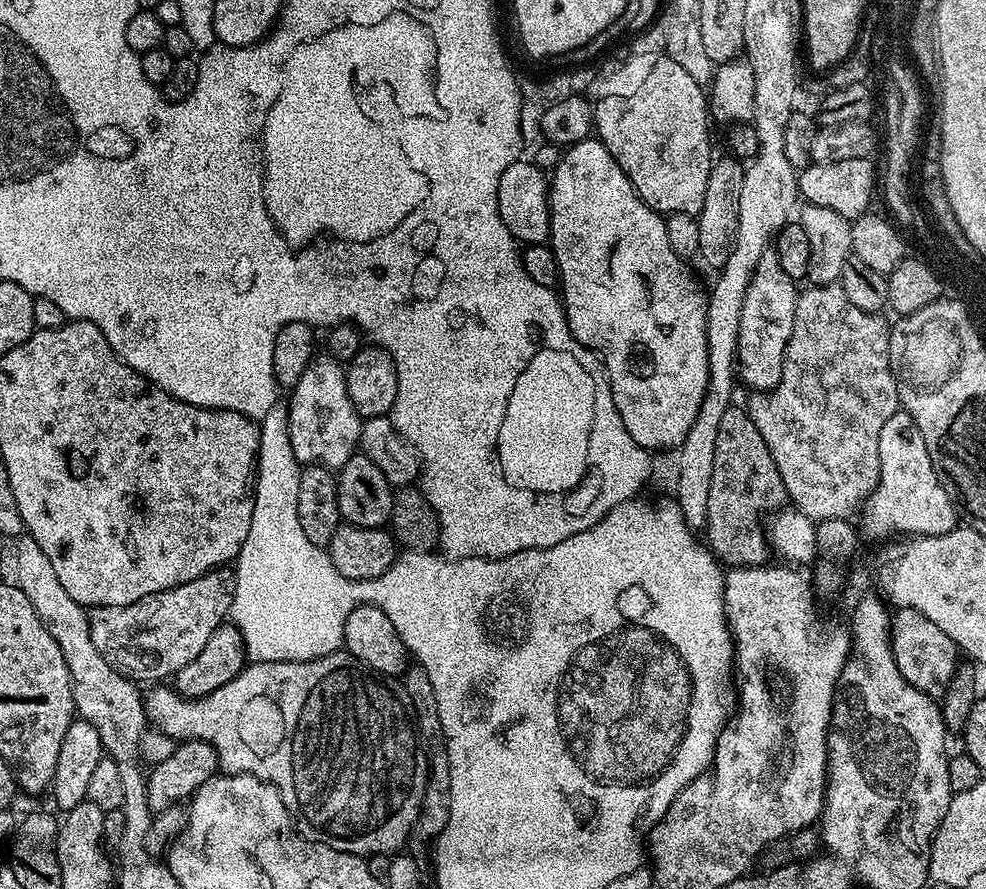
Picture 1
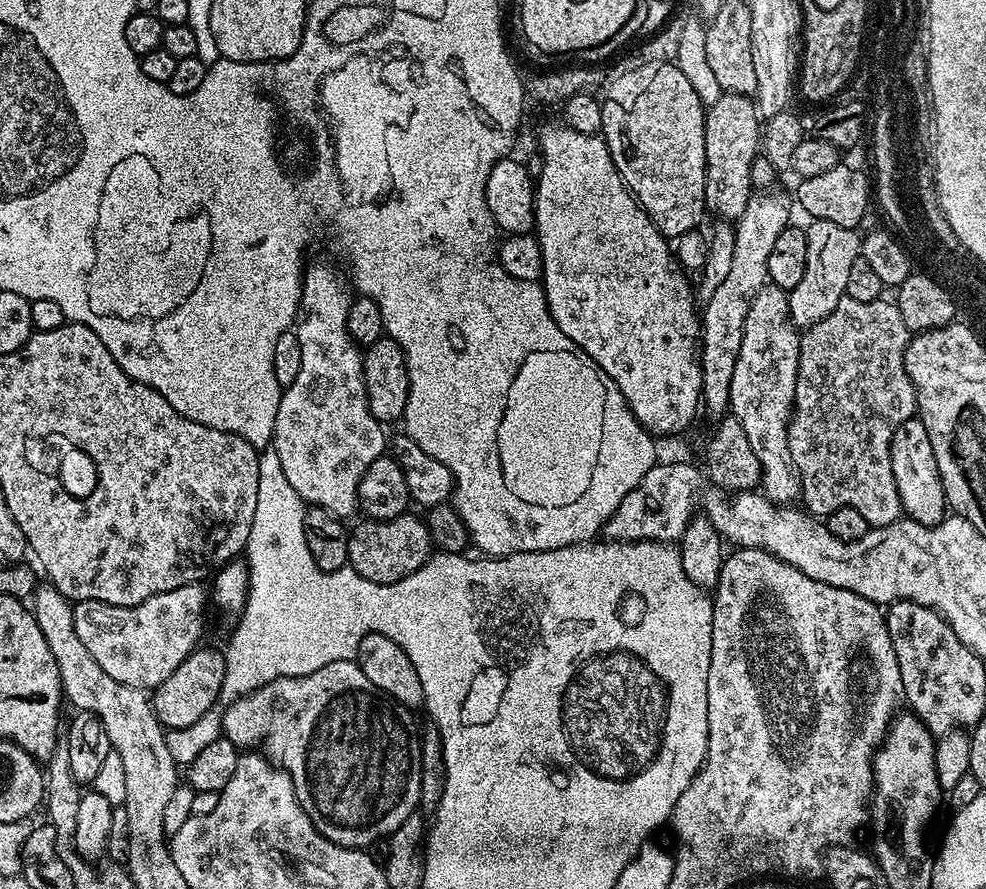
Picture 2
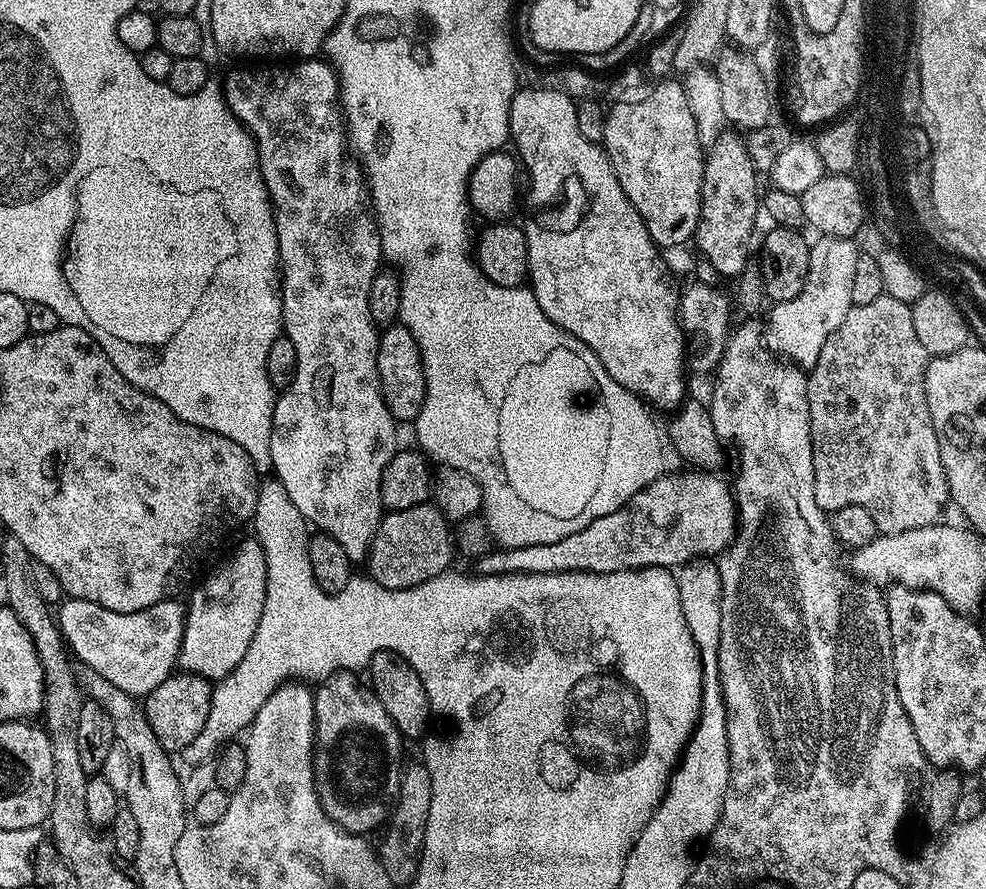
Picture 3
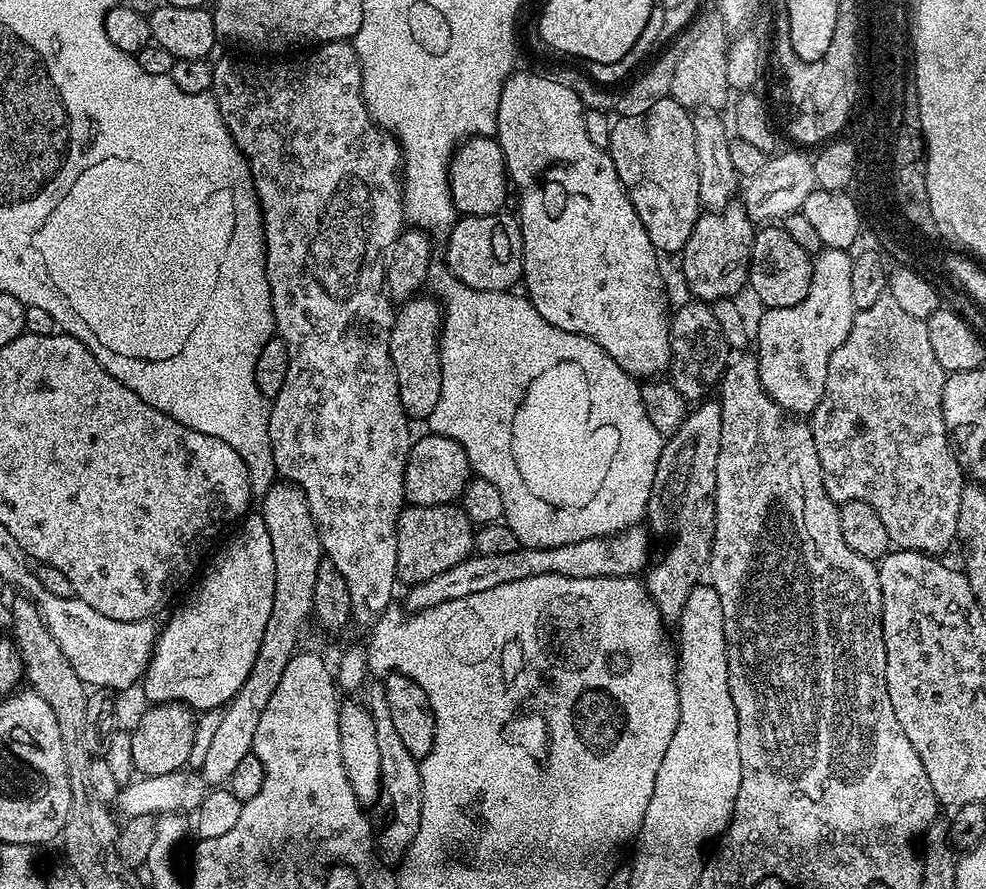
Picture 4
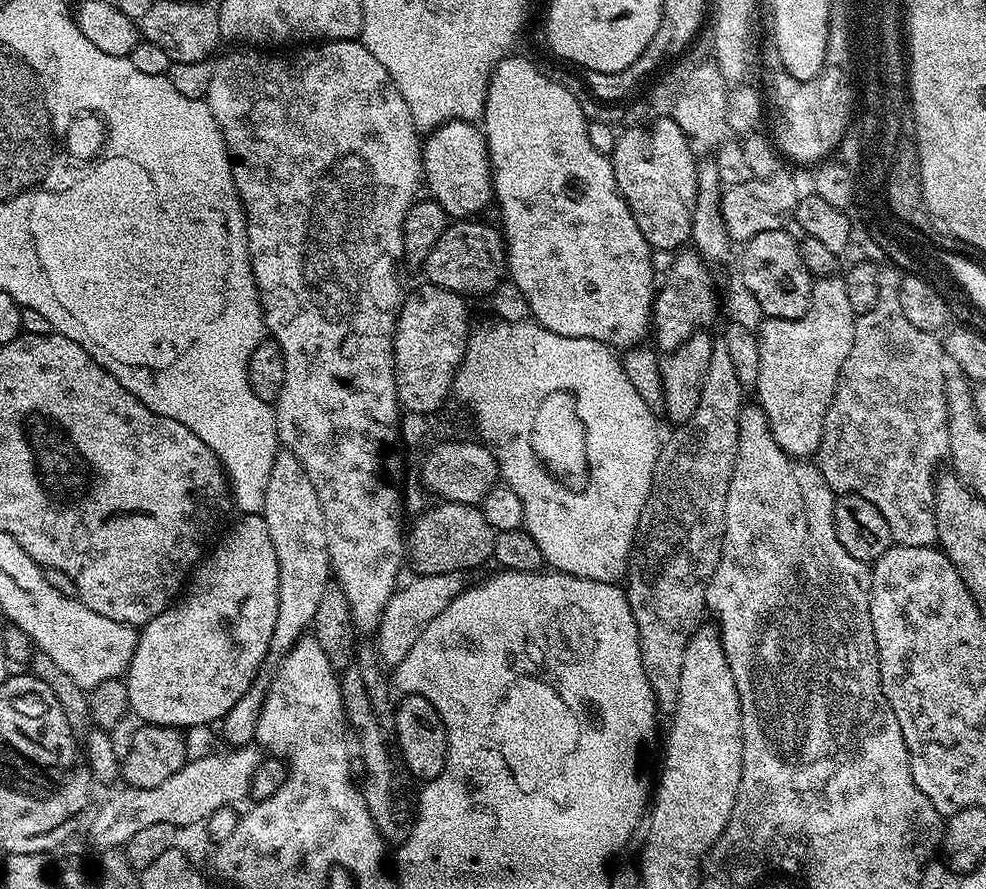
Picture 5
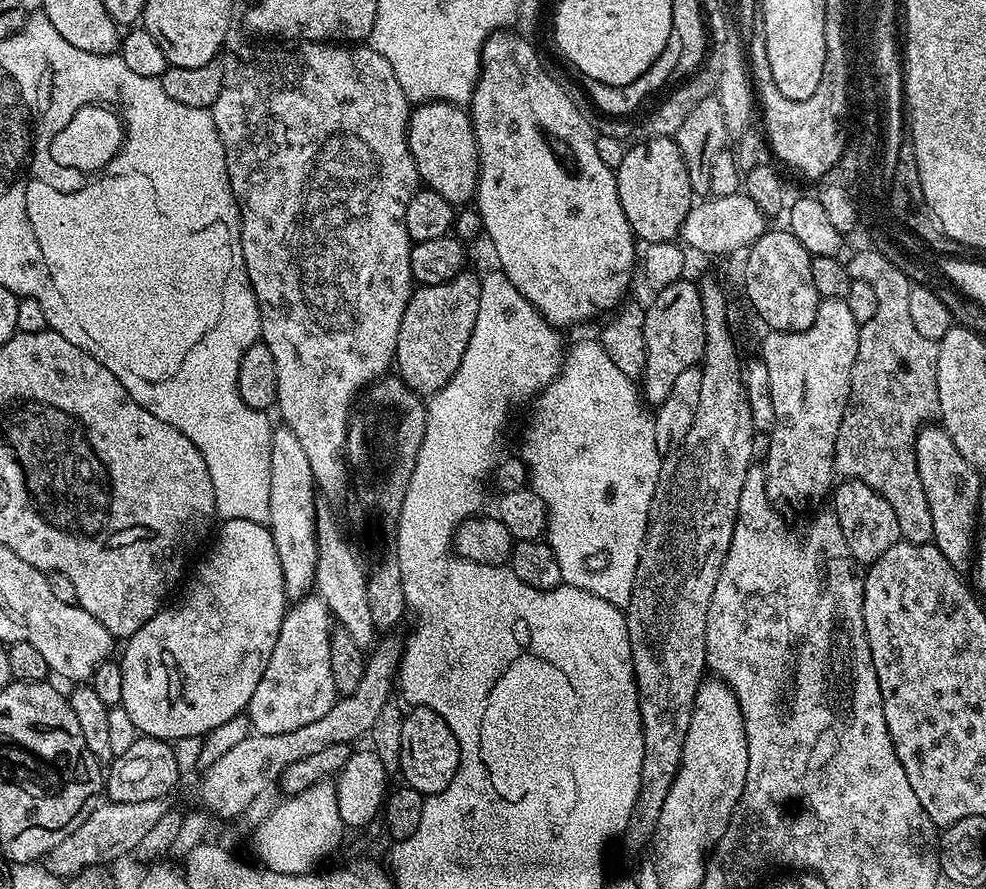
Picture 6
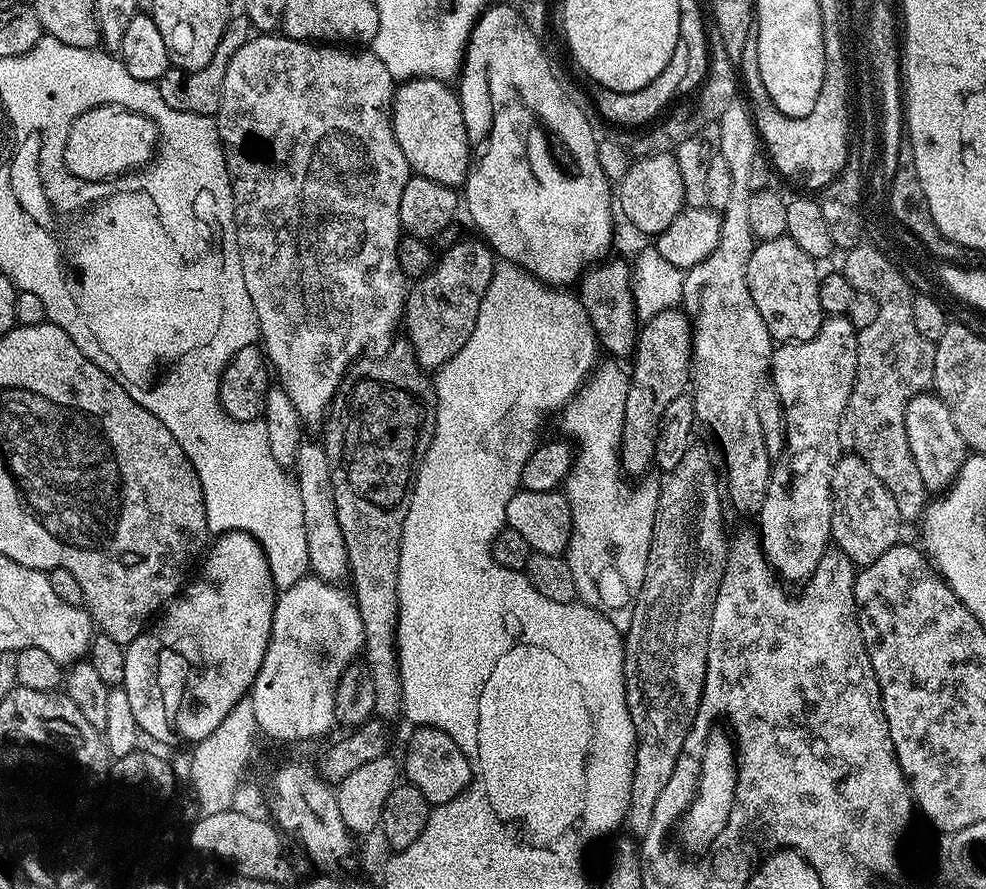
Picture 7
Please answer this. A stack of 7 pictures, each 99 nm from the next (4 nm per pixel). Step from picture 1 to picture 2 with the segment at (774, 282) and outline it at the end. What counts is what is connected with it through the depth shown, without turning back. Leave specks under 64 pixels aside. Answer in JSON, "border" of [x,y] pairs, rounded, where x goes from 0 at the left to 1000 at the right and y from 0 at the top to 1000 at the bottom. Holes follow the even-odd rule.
{"border":[[[781,317],[776,319],[773,326],[769,326],[765,340],[761,340],[761,353],[757,353],[757,371],[753,371],[753,394],[748,394],[748,408],[744,412],[744,425],[740,429],[738,458],[753,484],[757,484],[757,497],[761,497],[761,506],[765,506],[765,515],[769,515],[771,521],[770,548],[783,566],[792,569],[802,568],[812,561],[811,537],[807,533],[799,501],[799,474],[803,471],[805,439],[809,430],[811,380],[812,375],[801,358],[799,330]]]}

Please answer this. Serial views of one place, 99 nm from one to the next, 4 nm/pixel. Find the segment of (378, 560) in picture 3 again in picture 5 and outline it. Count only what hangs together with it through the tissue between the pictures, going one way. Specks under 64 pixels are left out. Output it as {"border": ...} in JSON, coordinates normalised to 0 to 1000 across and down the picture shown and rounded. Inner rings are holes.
{"border":[[[443,566],[443,571],[430,576],[412,598],[412,630],[422,648],[474,645],[474,639],[487,639],[499,630],[503,600],[493,587],[490,570],[481,567]]]}

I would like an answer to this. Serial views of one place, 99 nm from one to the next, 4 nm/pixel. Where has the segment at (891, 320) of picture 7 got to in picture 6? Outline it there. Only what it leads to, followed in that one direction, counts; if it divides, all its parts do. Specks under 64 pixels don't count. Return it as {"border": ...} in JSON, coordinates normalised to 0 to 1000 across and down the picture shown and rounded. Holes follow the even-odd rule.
{"border":[[[879,278],[859,289],[858,300],[865,315],[882,317],[890,334],[890,349],[882,362],[872,366],[864,442],[854,479],[850,479],[844,524],[853,537],[878,542],[907,569],[916,606],[940,612],[945,607],[947,587],[931,538],[929,489],[953,467],[950,384],[935,380],[923,358],[926,317],[891,280]]]}

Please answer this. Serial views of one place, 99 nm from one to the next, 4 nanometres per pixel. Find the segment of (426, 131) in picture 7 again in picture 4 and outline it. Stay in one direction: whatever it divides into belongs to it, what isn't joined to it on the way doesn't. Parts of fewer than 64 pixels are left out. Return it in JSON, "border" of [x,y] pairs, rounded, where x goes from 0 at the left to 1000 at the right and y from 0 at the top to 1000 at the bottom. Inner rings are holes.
{"border":[[[480,153],[471,159],[458,178],[454,191],[454,208],[463,240],[473,243],[501,243],[512,233],[517,220],[517,204],[513,178],[507,159],[497,153]]]}

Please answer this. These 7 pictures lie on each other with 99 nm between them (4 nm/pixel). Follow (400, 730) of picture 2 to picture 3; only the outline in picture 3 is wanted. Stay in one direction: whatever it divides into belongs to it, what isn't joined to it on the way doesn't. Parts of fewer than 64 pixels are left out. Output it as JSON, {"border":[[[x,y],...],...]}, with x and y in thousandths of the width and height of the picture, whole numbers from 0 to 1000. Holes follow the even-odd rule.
{"border":[[[360,755],[338,756],[319,775],[320,784],[320,841],[337,850],[341,846],[341,897],[332,901],[333,919],[353,936],[373,938],[376,931],[384,933],[395,921],[400,901],[406,893],[406,822],[400,817],[396,803],[383,790],[376,773],[365,771]]]}

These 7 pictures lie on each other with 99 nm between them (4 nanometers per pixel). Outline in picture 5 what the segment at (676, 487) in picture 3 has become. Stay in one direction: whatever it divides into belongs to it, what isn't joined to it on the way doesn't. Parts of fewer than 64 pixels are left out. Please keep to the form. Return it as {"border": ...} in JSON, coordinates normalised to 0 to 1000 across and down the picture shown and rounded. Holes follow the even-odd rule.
{"border":[[[465,643],[422,648],[411,661],[409,658],[403,664],[396,673],[396,677],[391,677],[391,686],[387,686],[387,695],[379,712],[381,733],[385,737],[386,748],[390,753],[401,754],[408,745],[408,740],[416,736],[420,722],[428,718],[432,704],[436,704],[436,700],[440,700],[440,695],[448,691],[448,686],[452,686],[452,682],[456,682],[456,677],[460,677],[460,673],[465,673],[465,668],[471,665],[473,660],[471,651],[472,649]]]}

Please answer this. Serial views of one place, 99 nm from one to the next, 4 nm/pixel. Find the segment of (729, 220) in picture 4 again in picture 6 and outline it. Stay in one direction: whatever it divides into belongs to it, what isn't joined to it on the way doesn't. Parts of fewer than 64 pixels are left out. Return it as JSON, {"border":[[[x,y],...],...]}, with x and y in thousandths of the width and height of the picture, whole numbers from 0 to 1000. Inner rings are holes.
{"border":[[[698,313],[688,314],[664,331],[666,333],[662,335],[661,343],[656,343],[653,352],[655,412],[651,424],[651,445],[658,456],[668,457],[675,443],[680,443],[688,421],[697,414],[707,413],[713,406],[716,376],[710,325],[703,316],[701,319]]]}

